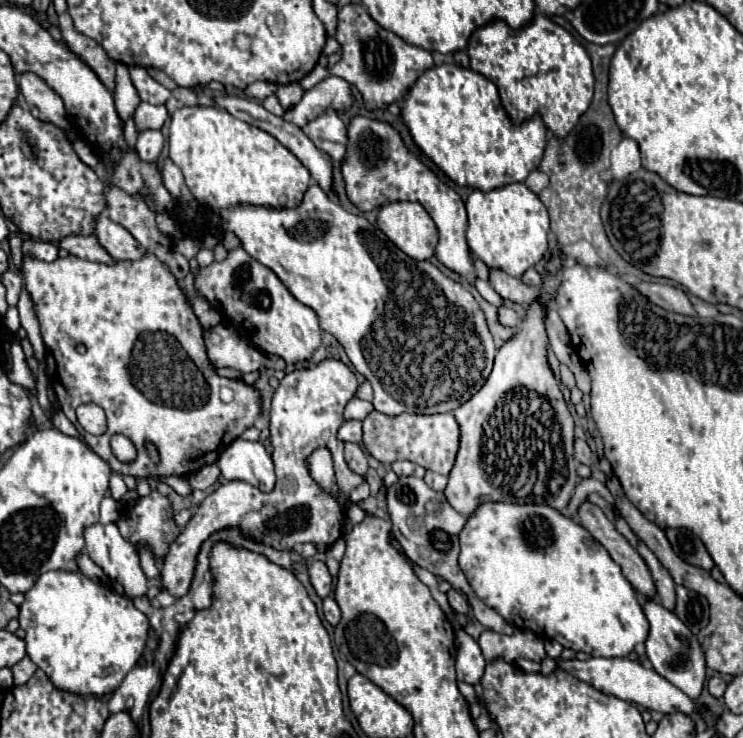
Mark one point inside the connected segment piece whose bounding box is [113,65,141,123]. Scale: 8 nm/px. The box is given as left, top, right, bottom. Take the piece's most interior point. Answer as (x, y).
(126, 99)

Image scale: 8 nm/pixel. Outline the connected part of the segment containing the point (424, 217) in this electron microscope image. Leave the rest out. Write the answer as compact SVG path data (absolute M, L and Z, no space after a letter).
M397 201L383 205L377 215L377 227L411 259L425 261L433 257L437 227L419 203Z

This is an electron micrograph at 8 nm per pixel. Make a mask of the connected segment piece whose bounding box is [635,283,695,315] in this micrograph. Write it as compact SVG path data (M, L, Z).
M637 283L635 289L645 295L651 303L655 303L657 307L665 309L665 311L673 311L673 313L681 313L681 315L695 315L687 295L681 289L675 289L671 285L663 285L663 283Z

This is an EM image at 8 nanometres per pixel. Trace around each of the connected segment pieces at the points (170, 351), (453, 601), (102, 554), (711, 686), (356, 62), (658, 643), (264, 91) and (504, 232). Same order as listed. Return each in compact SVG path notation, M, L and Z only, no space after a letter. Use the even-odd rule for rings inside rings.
M145 253L137 261L115 261L111 265L85 261L75 255L59 257L53 263L35 259L31 255L23 257L25 289L31 295L41 335L45 343L45 371L53 391L57 395L59 407L67 419L75 425L79 435L91 445L91 449L105 459L115 473L145 477L163 481L165 477L187 477L197 467L195 461L217 461L223 449L227 449L247 427L253 427L255 419L261 415L261 393L247 383L223 379L213 371L203 345L201 325L185 301L177 279L169 269ZM77 345L85 345L85 355L77 353ZM221 385L235 391L235 399L223 405L219 399ZM83 403L95 403L103 407L107 415L107 431L103 435L89 435L75 419L75 407ZM121 433L129 437L137 447L137 459L129 465L117 461L109 451L111 435ZM145 443L153 443L159 451L159 465L149 459Z
M451 589L451 591L447 593L447 599L449 599L449 605L451 605L451 609L453 609L455 613L461 613L461 615L467 615L467 613L469 613L469 603L467 603L465 595L461 595L459 591Z
M95 523L95 525L89 525L85 527L85 551L87 555L111 577L111 579L117 579L123 587L125 587L125 593L127 597L135 599L139 595L145 595L147 593L147 579L139 567L139 555L135 551L135 547L131 543L127 543L117 525L115 523L107 523L107 525L101 525L101 523Z
M711 677L711 679L707 681L707 689L709 689L709 693L711 693L713 697L723 697L725 687L727 687L727 683L725 683L725 679L721 679L721 677Z
M349 3L339 11L335 39L339 41L339 45L343 49L341 61L337 65L333 65L331 69L315 67L307 77L301 79L301 87L305 91L315 87L321 79L325 79L329 75L337 75L361 91L367 109L377 109L377 107L389 105L393 101L401 101L405 91L415 83L415 79L433 65L433 57L429 51L409 45L395 33L379 27L363 5Z
M647 601L643 605L643 611L645 611L645 617L651 625L645 647L647 647L647 657L653 665L653 669L661 677L665 677L669 683L679 687L687 697L693 697L693 701L697 701L701 691L703 691L705 671L707 671L705 657L703 657L701 645L697 643L697 637L685 627L685 623L675 613L667 611L657 601Z
M255 81L245 89L247 97L257 97L257 99L265 99L269 95L275 95L277 85L275 83L267 83L267 81Z
M509 183L501 189L493 191L473 191L467 199L467 217L469 217L469 229L467 229L467 243L471 253L475 253L489 269L501 269L509 273L511 277L521 277L529 267L535 267L549 249L549 213L545 205L539 201L539 197L529 191L523 183Z

